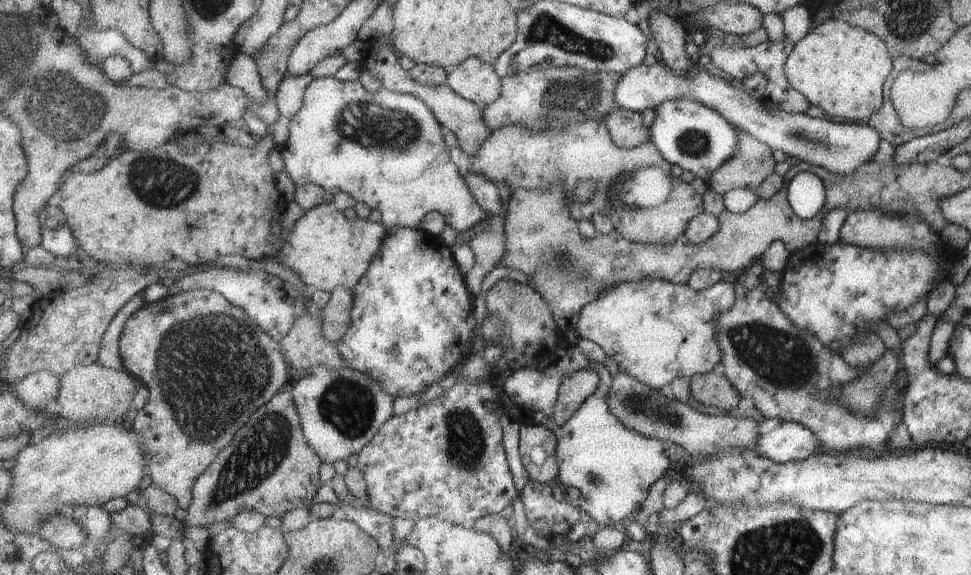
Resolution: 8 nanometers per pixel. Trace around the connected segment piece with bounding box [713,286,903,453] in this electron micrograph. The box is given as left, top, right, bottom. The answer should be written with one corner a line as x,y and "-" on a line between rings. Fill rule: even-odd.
736,287
736,298
734,299
733,306
727,308
725,312
721,312
721,314
717,314
715,316
715,322
717,324
713,324
713,328
715,328
715,338
719,340
719,348
721,348
721,352
723,352
723,358
721,358
721,365
723,366
723,376
726,377
728,381
734,387
740,391
740,394
744,397
749,398
751,402
755,402
756,409
766,418
766,419
779,419
782,422
793,422
797,424
801,424
803,428
807,428
809,432
811,432
811,436
815,438
815,440
818,442
820,446
823,446
825,450
832,450
833,453
836,452
843,452
846,451
856,451
858,448
867,448
867,450
873,450
873,452
877,452
877,450
883,451
884,449
889,449
888,445
888,437
887,434
895,428
895,424
899,424
901,422
901,406
903,402
903,397
899,396
899,398
895,398
895,394
897,394
897,388
895,388
895,378
894,381
891,383
891,386
885,390
884,393
879,394
880,396
883,396
883,400
875,406
875,410
873,410
873,414
871,416
855,416
853,414
852,410
847,410
847,408
843,408
843,406
837,406
837,404
825,404
823,402
823,398
821,398
821,392
831,392
831,390
839,390
839,386
844,386
845,384
849,384
851,380
854,380
855,378
859,378
861,374
863,374
864,370
862,368
859,368
859,370
855,370
855,368
851,368
851,366
847,366
845,362
843,362
843,359
841,358
841,355
837,356
835,352
831,352
829,348
825,348
815,336
809,336
807,332
801,332
799,328
796,326
793,326
781,312
779,312
779,308
777,308
777,305
769,301
765,296
761,296
761,287
756,287
747,294
743,294
741,290
738,290

